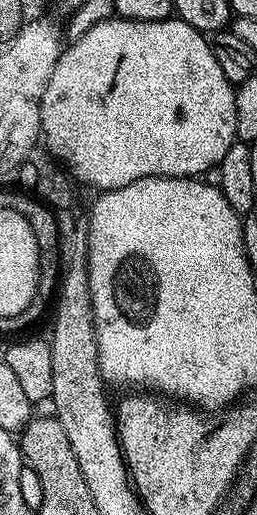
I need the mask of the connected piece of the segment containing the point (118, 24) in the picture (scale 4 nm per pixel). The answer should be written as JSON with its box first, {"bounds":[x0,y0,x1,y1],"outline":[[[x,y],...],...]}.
{"bounds":[39,18,237,190],"outline":[[[110,18],[111,20],[99,20],[92,26],[91,32],[87,32],[84,36],[79,36],[75,41],[68,43],[64,47],[62,54],[59,55],[57,66],[53,70],[53,74],[49,78],[49,86],[45,86],[45,94],[41,98],[41,118],[39,119],[39,126],[41,129],[41,140],[47,148],[52,152],[50,155],[64,169],[72,170],[75,168],[74,175],[76,177],[83,176],[83,180],[87,184],[92,184],[95,190],[103,190],[108,186],[120,188],[121,186],[129,186],[138,180],[144,180],[150,176],[182,176],[184,178],[199,178],[206,174],[210,168],[217,168],[221,162],[221,158],[225,158],[225,150],[229,150],[231,144],[236,143],[237,137],[235,134],[235,127],[237,126],[237,110],[235,109],[235,90],[236,85],[229,82],[229,78],[225,78],[225,73],[221,70],[221,65],[217,63],[217,58],[213,58],[213,50],[211,49],[211,41],[204,33],[198,32],[193,26],[189,26],[184,20],[172,18],[169,20],[162,20],[161,22],[137,22],[136,20],[124,20],[122,18]]]}

